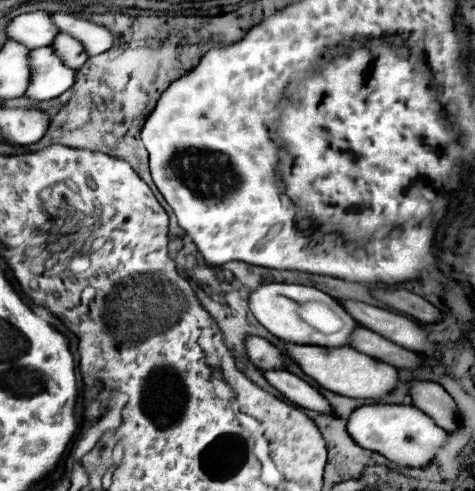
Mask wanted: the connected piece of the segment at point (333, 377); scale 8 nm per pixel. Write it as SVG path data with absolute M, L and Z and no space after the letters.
M286 344L290 358L304 370L306 376L316 380L322 388L332 390L334 394L358 398L358 400L380 400L398 388L398 370L390 368L390 364L382 364L372 356L366 356L354 348L322 348L322 346L298 346Z

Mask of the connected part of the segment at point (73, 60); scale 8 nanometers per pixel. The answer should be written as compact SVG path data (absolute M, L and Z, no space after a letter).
M58 34L54 38L52 48L62 56L62 60L66 60L66 64L70 64L76 70L90 58L84 44L80 40L76 40L74 36L70 36L70 34Z

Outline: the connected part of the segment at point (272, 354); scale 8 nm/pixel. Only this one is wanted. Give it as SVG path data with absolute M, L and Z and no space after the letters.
M250 336L250 340L246 340L246 350L250 352L250 360L260 368L260 370L282 370L284 368L284 360L280 350L270 344L268 340Z

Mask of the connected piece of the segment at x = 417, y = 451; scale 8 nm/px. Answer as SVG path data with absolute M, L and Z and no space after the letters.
M398 404L360 406L350 414L348 432L362 448L382 454L386 460L400 468L426 468L436 460L440 448L448 438L448 434L440 426L436 426L436 422L422 410L418 410L416 406Z

